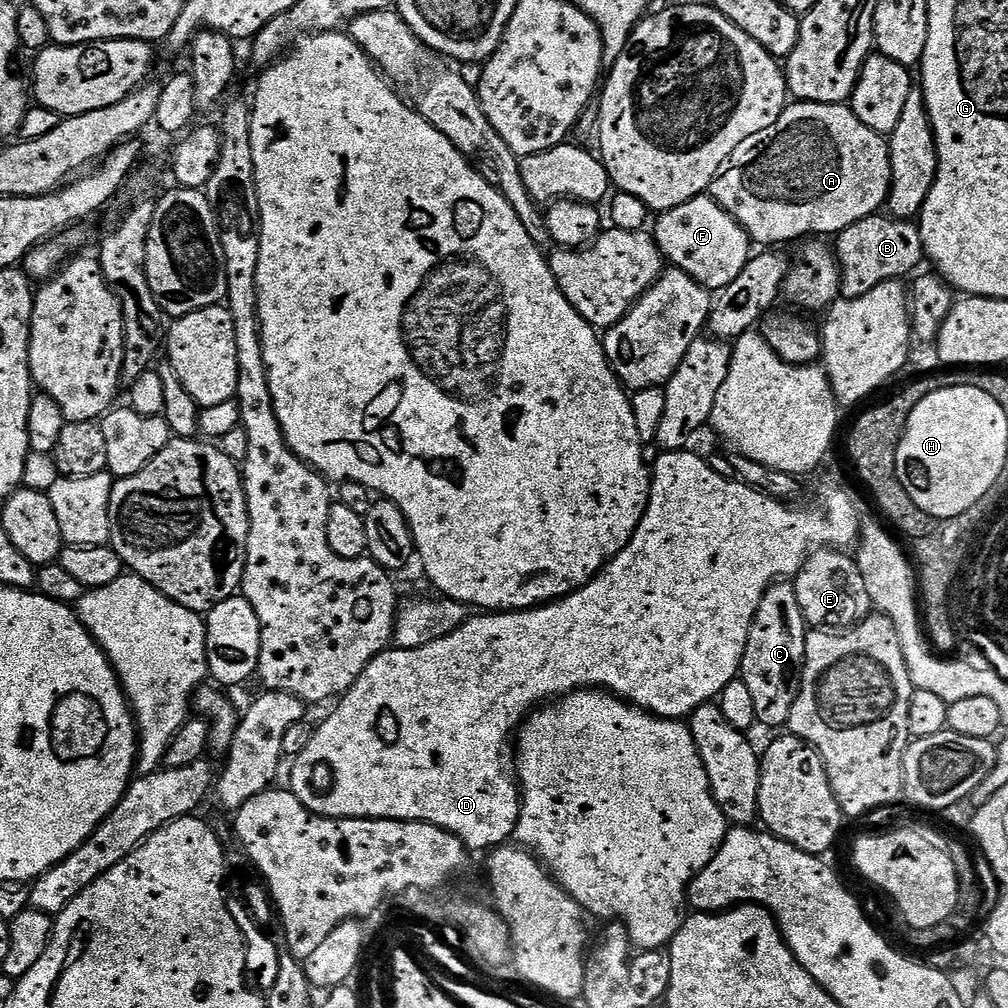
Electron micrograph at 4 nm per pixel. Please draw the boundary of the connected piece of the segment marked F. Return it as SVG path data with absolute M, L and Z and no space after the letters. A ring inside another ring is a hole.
M711 195L695 196L682 206L674 206L668 212L655 217L654 235L665 261L673 268L680 268L690 278L709 290L730 286L747 266L754 252L748 232ZM753 248L753 249L752 249Z

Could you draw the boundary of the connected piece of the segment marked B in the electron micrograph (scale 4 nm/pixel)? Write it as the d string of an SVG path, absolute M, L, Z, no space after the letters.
M888 214L867 216L854 226L846 226L835 237L834 251L840 262L840 296L846 300L858 299L887 280L911 277L926 260L920 228L912 220L898 220Z

